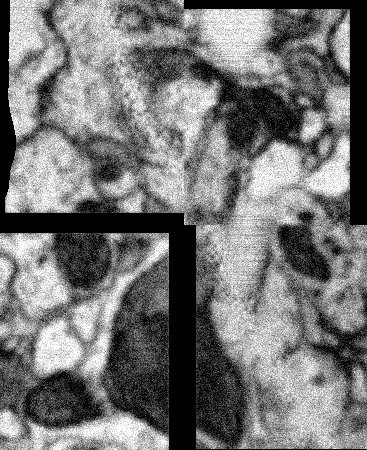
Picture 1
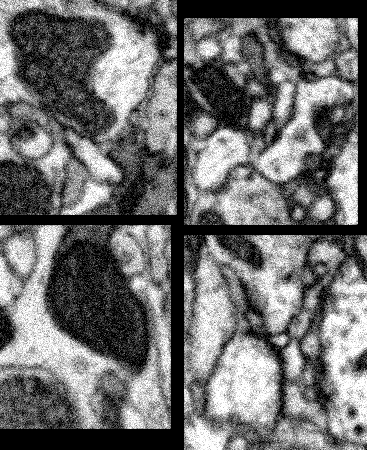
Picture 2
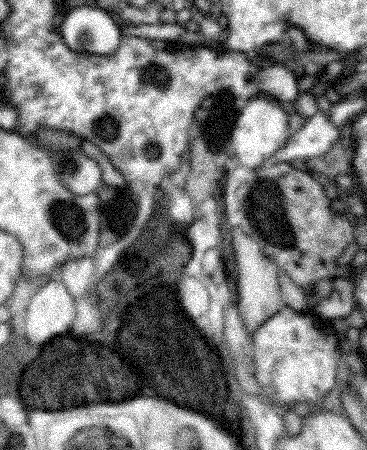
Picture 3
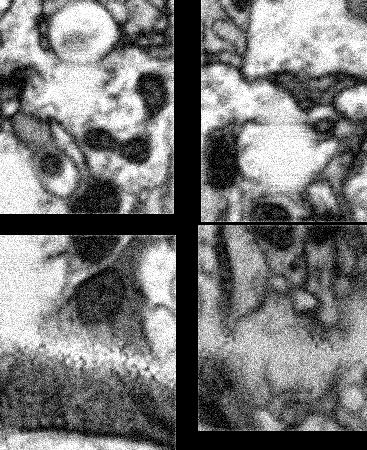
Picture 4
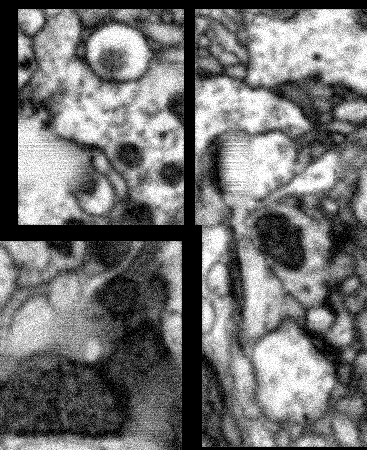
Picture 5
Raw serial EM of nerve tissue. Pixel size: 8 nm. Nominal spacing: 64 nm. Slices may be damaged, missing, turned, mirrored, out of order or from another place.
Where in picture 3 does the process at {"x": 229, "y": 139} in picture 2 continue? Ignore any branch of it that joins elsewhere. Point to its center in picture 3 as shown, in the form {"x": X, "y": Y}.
{"x": 262, "y": 128}

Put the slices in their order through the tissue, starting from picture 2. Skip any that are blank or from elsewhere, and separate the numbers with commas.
2, 1, 3, 5, 4

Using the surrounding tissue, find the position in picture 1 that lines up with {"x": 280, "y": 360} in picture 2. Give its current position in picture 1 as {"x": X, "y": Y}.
{"x": 345, "y": 379}

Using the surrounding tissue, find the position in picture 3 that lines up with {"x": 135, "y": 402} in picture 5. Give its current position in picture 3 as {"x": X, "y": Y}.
{"x": 159, "y": 370}

